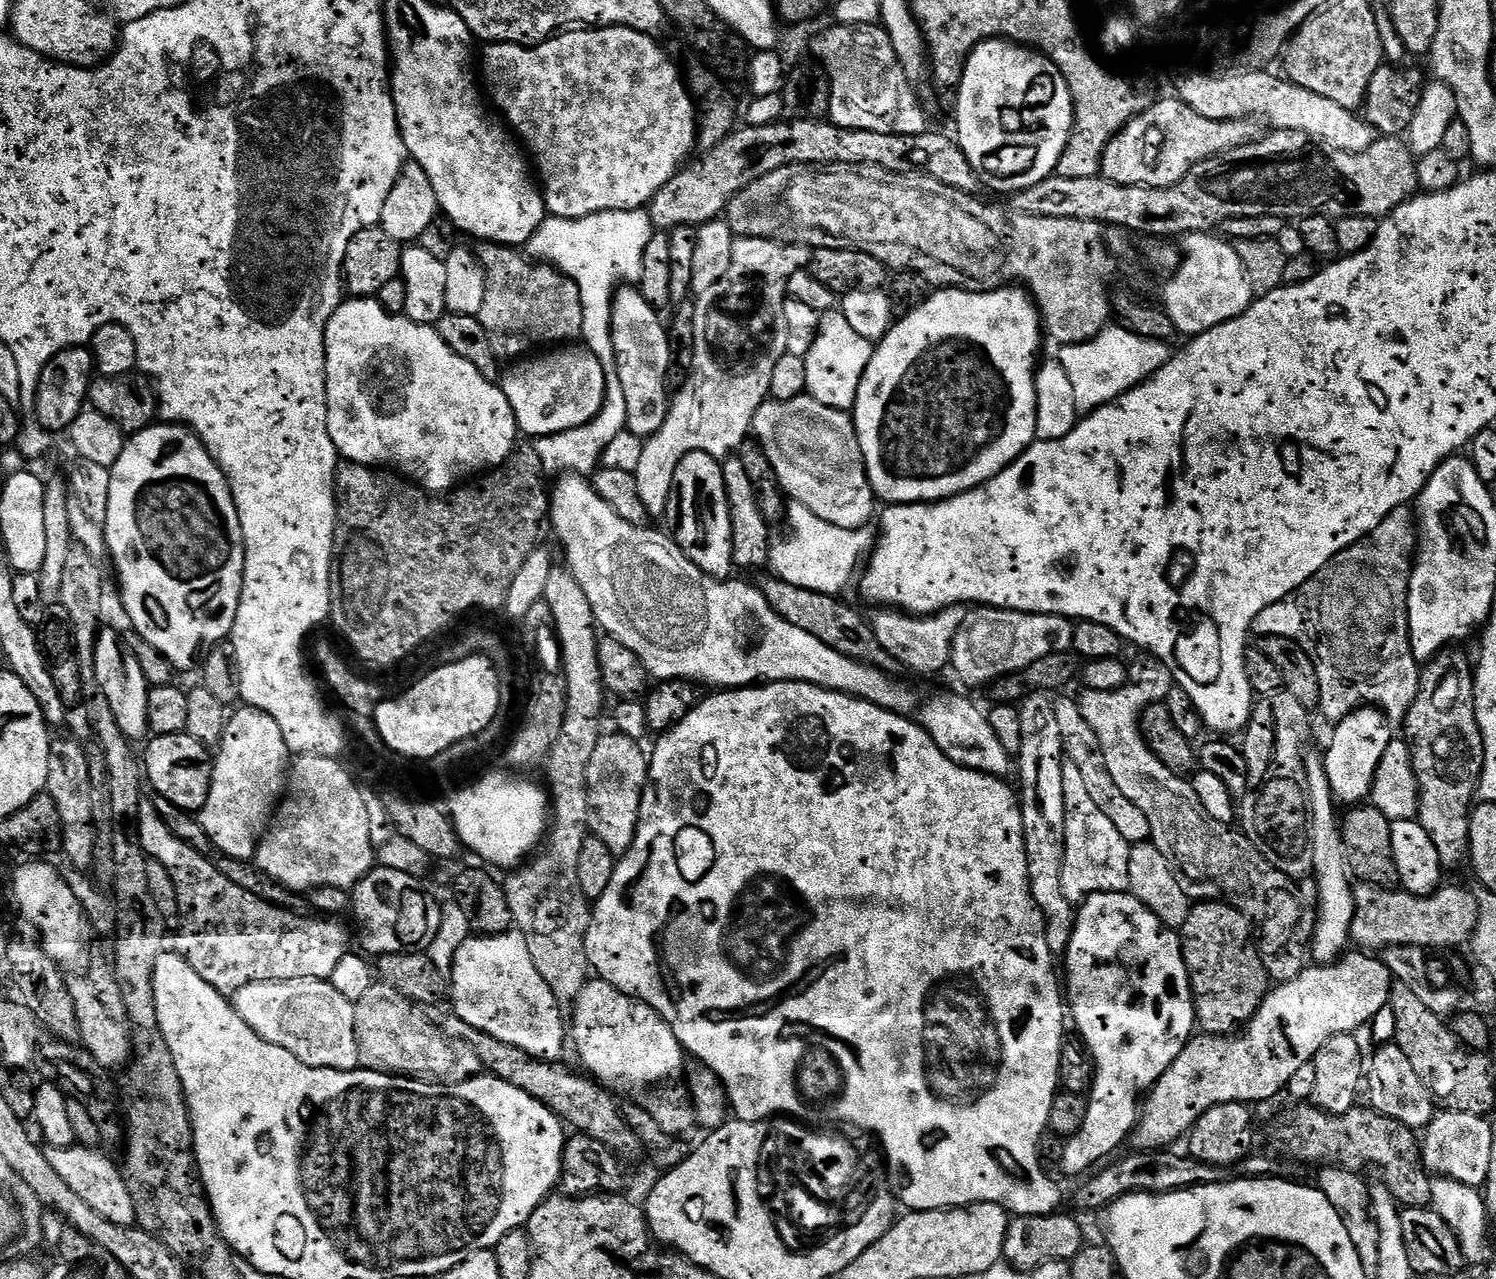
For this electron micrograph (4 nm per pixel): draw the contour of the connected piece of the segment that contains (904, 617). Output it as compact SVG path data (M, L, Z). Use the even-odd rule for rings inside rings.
M964 606L944 608L932 616L914 616L899 610L880 610L876 617L871 617L872 633L881 652L890 654L901 669L909 668L912 672L921 672L932 676L935 672L947 669L952 656L952 643L967 618L969 609Z

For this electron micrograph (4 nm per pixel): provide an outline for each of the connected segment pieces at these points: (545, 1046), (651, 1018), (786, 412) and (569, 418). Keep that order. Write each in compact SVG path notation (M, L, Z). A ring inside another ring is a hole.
M509 930L497 936L473 935L462 942L462 950L458 950L452 963L450 1000L456 1003L457 1016L498 1038L498 1042L510 1042L510 1046L518 1046L518 1050L526 1050L526 1054L540 1060L561 1059L564 1040L566 1044L566 1024L560 1021L562 1009L550 986L542 982L542 974L538 974L521 932Z
M599 978L589 979L588 983L584 985L584 988L578 994L576 1003L571 1009L570 1015L572 1015L572 1024L570 1020L570 1040L576 1043L576 1052L580 1055L580 1060L584 1063L583 1071L587 1075L591 1076L593 1080L598 1084L604 1085L609 1092L615 1094L617 1097L623 1098L624 1095L628 1095L627 1099L633 1104L642 1106L642 1110L646 1110L654 1118L654 1122L658 1122L658 1126L662 1126L662 1130L666 1130L671 1136L680 1136L681 1134L688 1134L691 1128L694 1128L694 1113L692 1111L692 1101L688 1095L687 1087L681 1086L682 1081L686 1076L686 1053L681 1048L678 1038L674 1034L674 1030L670 1027L664 1019L661 1018L655 1010L653 1010L649 1004L643 1004L641 1000L627 996L622 990L618 990L614 986L610 986L606 981Z
M801 394L789 400L767 399L752 418L751 435L760 443L763 459L770 462L780 487L795 503L806 506L818 518L834 526L860 530L878 507L876 496L868 482L868 471L856 434L856 422L848 412L839 412L830 406L822 406L812 396Z
M564 346L531 358L517 359L511 365L513 368L503 373L504 393L514 410L517 429L528 435L525 437L539 438L569 432L571 428L589 424L600 412L604 404L606 369L598 362L595 351L572 347L576 346Z

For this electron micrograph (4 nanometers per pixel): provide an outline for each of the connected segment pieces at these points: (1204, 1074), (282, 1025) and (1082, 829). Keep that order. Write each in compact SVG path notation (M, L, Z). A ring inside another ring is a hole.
M1352 950L1334 964L1305 967L1298 978L1285 984L1276 984L1242 1030L1226 1036L1193 1035L1182 1054L1178 1054L1178 1058L1170 1062L1166 1074L1162 1074L1162 1078L1158 1078L1158 1082L1147 1093L1148 1101L1146 1096L1139 1109L1136 1126L1132 1129L1131 1147L1137 1152L1171 1149L1172 1143L1175 1140L1183 1141L1198 1118L1202 1118L1202 1114L1206 1114L1206 1110L1214 1106L1226 1102L1257 1106L1263 1100L1274 1099L1279 1092L1283 1093L1287 1089L1290 1078L1294 1078L1294 1074L1302 1070L1302 1066L1315 1061L1318 1050L1322 1050L1322 1046L1326 1046L1332 1036L1356 1034L1363 1024L1364 1027L1371 1025L1378 1010L1389 1007L1394 983L1393 969L1384 965L1383 959L1376 957L1375 960L1372 956L1375 955Z
M271 980L242 986L231 997L236 1013L266 1042L290 1050L311 1068L354 1072L361 1067L355 1030L355 1003L342 998L327 980Z
M1065 763L1062 770L1062 795L1066 798L1066 834L1064 835L1064 869L1062 894L1079 905L1099 892L1128 892L1130 846L1102 810L1098 810L1078 766Z

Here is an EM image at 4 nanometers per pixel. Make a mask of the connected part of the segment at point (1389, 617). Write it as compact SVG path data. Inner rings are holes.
M1408 506L1395 508L1370 536L1338 553L1323 572L1310 577L1298 591L1284 600L1266 606L1256 619L1254 632L1257 637L1292 639L1311 656L1319 669L1321 702L1318 712L1331 722L1344 720L1352 712L1366 707L1380 709L1392 722L1402 722L1410 706L1414 706L1414 698L1420 689L1422 664L1414 658L1410 646L1408 591L1417 551L1415 511Z

